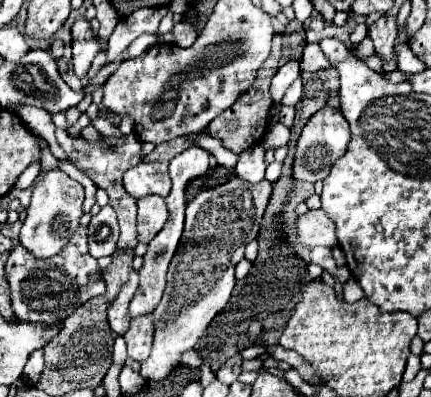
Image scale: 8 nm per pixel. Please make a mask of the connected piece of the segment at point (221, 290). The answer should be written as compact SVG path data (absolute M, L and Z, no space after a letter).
M234 177L218 187L202 189L186 205L186 225L168 269L168 283L162 301L154 309L154 347L146 361L142 361L140 375L148 381L162 381L180 365L184 351L192 349L210 325L214 315L224 309L236 285L234 267L244 257L246 243L258 237L258 229L272 193L270 181L248 183Z

